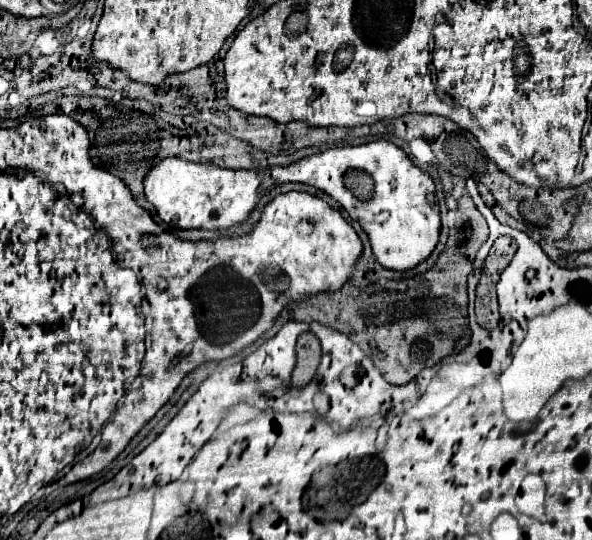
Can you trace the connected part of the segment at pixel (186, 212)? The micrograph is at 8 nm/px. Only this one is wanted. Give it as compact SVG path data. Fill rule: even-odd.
M166 158L148 172L144 180L144 194L170 228L226 230L248 220L250 212L258 204L258 186L260 176L252 170L228 170L214 164Z

